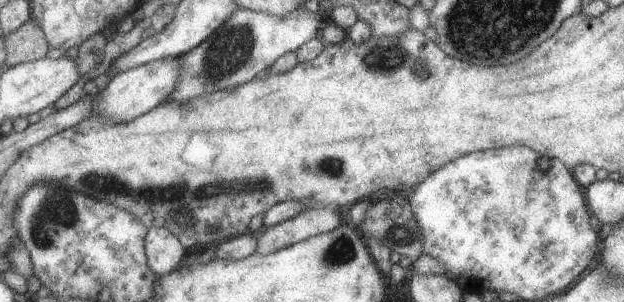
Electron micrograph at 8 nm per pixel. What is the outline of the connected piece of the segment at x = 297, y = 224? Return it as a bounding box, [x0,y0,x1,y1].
[255,204,343,255]

